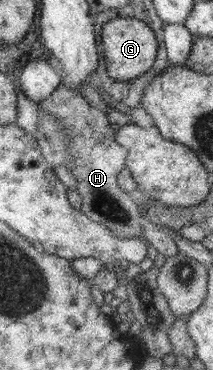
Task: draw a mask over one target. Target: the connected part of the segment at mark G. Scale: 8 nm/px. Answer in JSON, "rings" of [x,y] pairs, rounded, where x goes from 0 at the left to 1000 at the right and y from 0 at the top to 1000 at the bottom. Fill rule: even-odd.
{"rings":[[[559,43],[507,54],[474,81],[474,119],[502,197],[549,222],[620,219],[685,200],[737,159],[737,100],[690,62],[643,49]]]}

